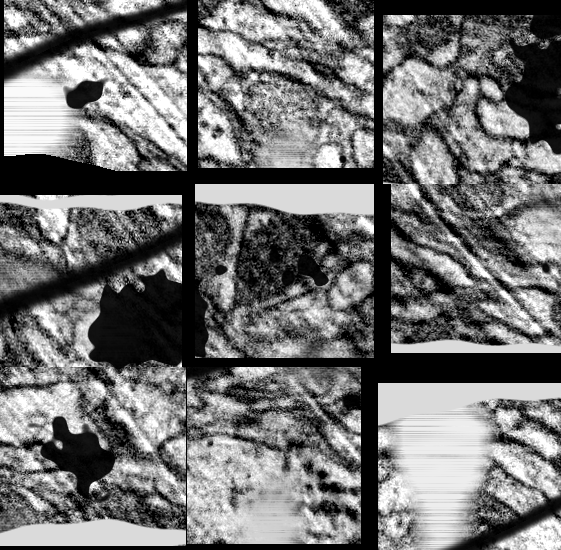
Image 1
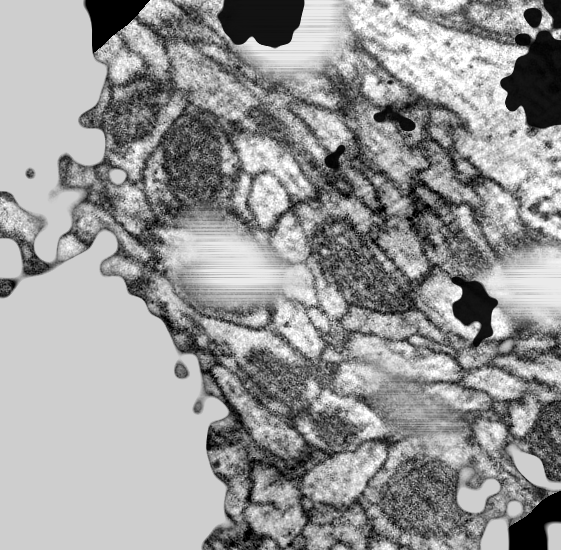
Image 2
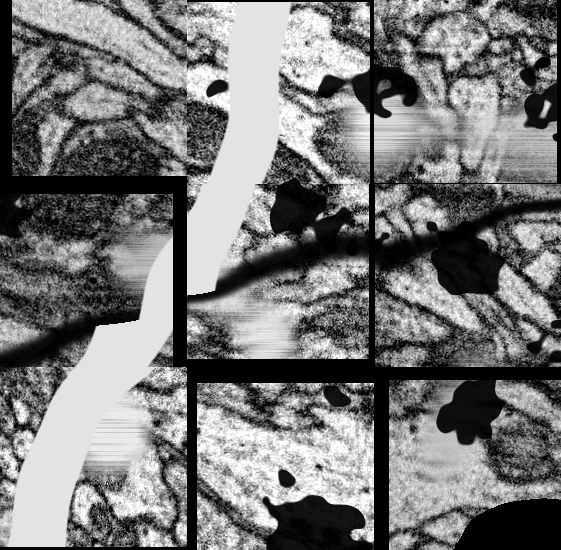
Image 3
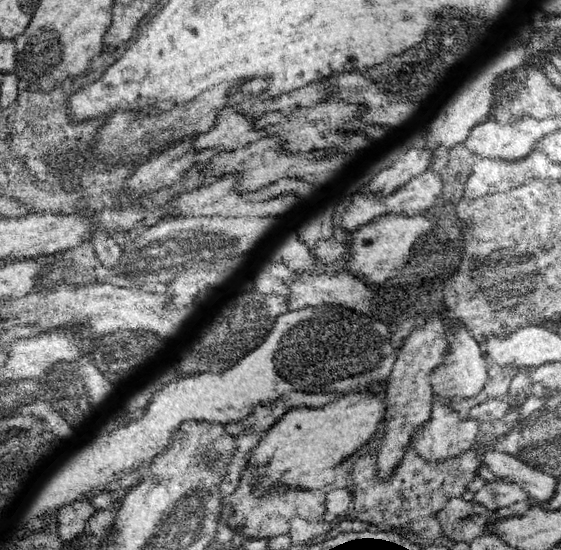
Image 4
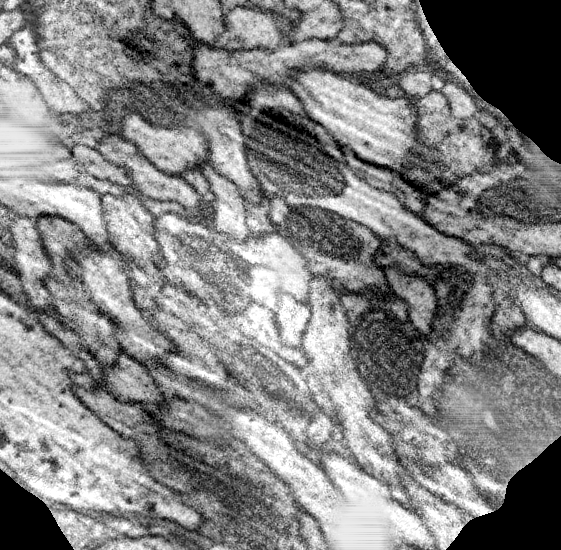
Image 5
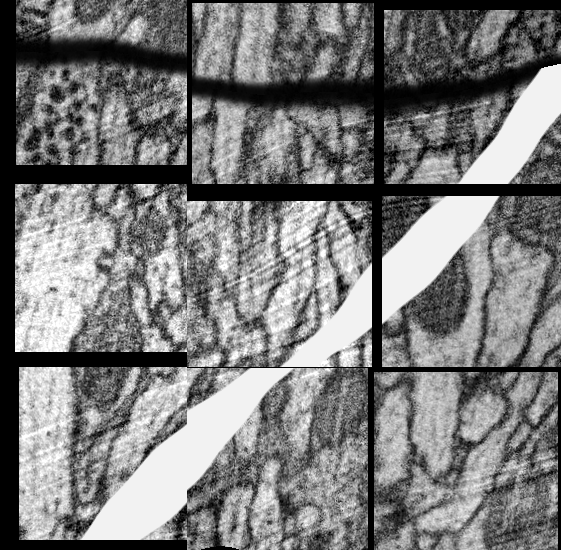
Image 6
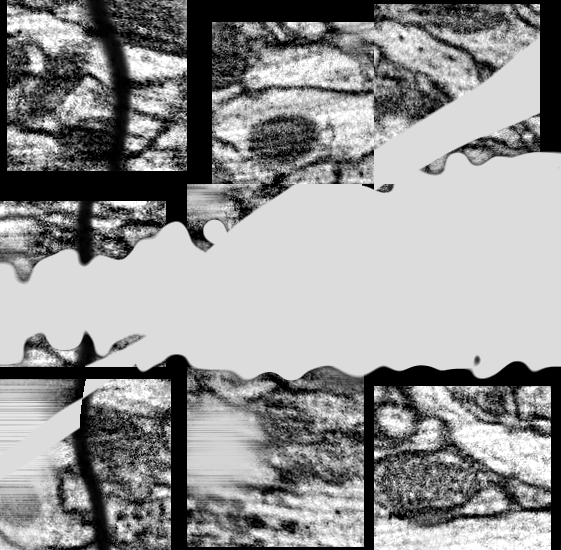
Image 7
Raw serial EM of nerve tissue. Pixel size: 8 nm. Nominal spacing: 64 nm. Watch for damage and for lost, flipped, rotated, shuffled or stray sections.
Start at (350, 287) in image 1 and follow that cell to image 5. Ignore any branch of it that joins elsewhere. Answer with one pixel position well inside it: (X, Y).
(293, 317)

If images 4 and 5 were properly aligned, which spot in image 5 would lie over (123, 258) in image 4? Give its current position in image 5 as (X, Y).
(307, 426)

